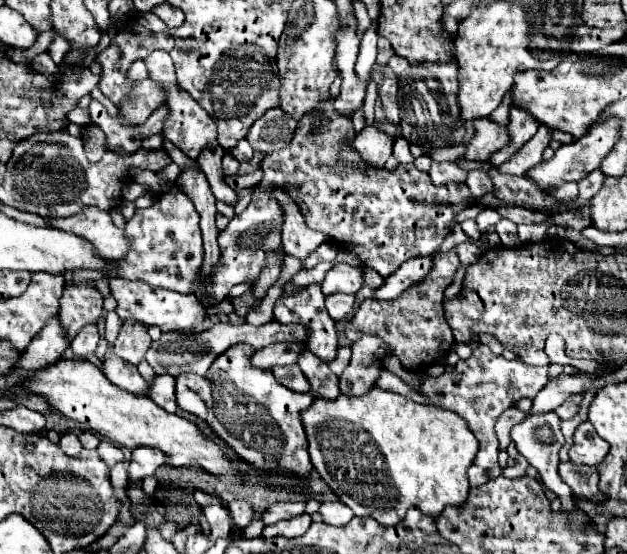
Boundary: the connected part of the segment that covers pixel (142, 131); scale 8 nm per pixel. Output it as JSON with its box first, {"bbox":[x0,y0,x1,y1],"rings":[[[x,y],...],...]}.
{"bbox":[90,99,168,153],"rings":[[[92,99],[90,103],[90,115],[94,125],[98,125],[106,133],[106,145],[112,151],[124,151],[124,153],[136,153],[142,145],[142,139],[148,139],[154,133],[162,133],[162,123],[168,117],[168,109],[162,105],[156,109],[144,125],[130,127],[122,125],[118,119],[106,115],[106,109]]]}

